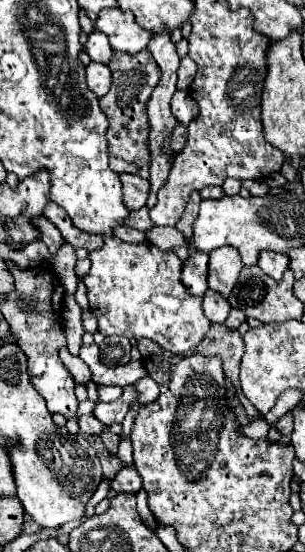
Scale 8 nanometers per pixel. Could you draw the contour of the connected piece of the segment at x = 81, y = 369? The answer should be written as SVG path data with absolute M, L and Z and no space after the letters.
M61 348L61 350L59 350L59 358L61 358L61 362L67 366L67 370L73 374L73 378L75 378L77 382L87 384L87 382L91 380L91 372L89 372L87 364L85 364L79 356L71 356L67 348Z

